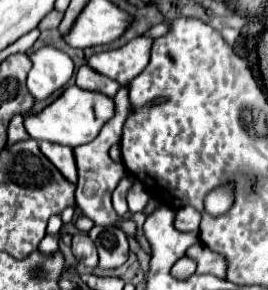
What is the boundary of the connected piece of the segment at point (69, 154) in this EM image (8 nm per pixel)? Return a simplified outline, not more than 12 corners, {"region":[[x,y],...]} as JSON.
{"region":[[41,142],[41,152],[69,182],[77,182],[73,148]]}

